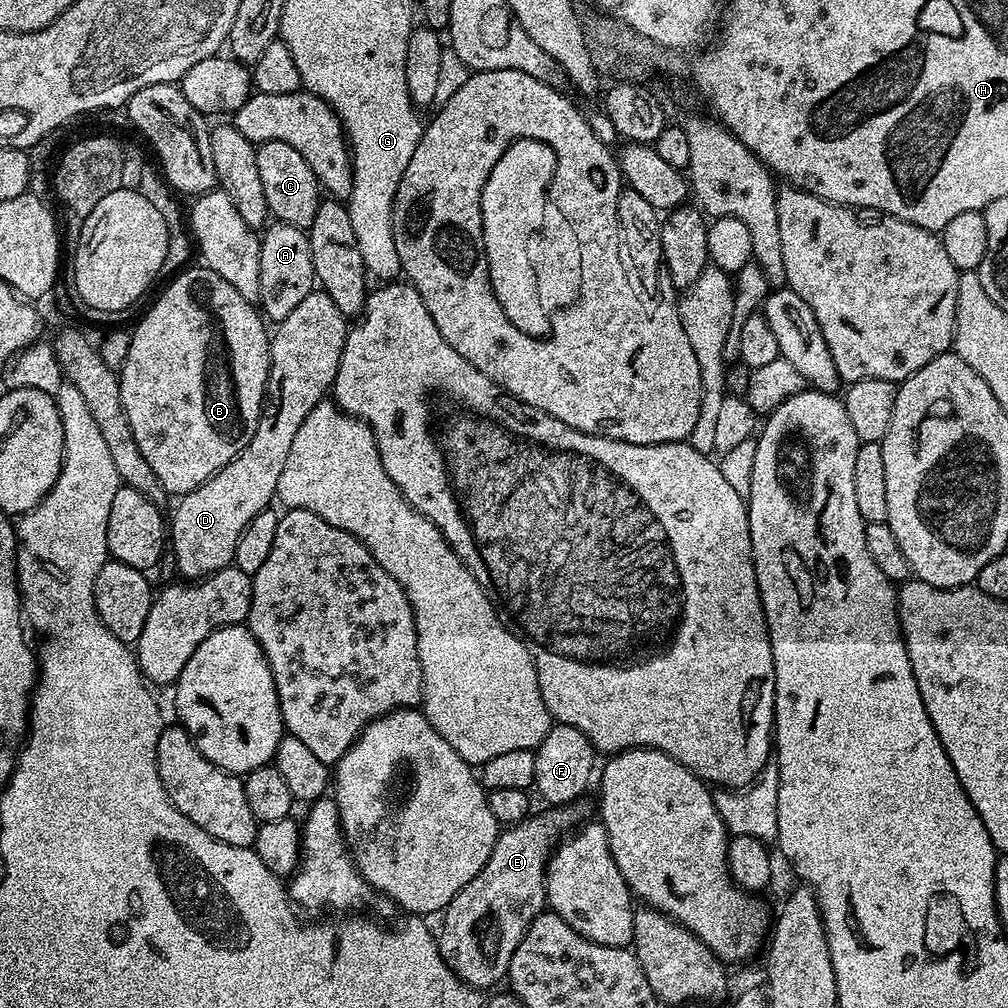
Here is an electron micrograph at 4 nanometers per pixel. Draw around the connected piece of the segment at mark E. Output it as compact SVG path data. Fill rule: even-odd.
M573 802L548 806L544 808L545 812L537 811L522 823L505 827L496 838L494 850L490 850L490 858L486 860L486 866L482 866L480 873L466 886L462 886L462 890L458 890L458 894L444 909L442 913L444 925L441 926L440 932L438 931L440 953L447 962L448 969L455 976L460 977L462 983L477 990L485 990L484 988L492 990L499 985L496 984L499 980L501 983L507 977L510 958L514 958L514 950L518 950L518 942L522 942L534 918L538 918L546 911L548 891L544 878L548 871L548 857L561 843L565 834L571 833L577 826L585 823L586 817L578 805L580 804Z

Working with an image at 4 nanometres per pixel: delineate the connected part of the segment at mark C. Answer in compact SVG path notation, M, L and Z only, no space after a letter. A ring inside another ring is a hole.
M268 140L256 149L258 158L258 175L262 182L262 190L266 194L266 206L273 221L298 226L302 229L312 227L318 214L318 206L322 199L319 178L310 170L310 162L294 150L294 146L286 146L286 142Z

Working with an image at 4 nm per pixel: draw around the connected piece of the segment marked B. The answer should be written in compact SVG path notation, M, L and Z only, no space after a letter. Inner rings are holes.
M206 266L192 267L185 267L173 279L177 280L153 302L152 309L141 318L140 325L131 329L130 354L126 356L126 362L118 373L122 406L126 410L126 418L130 418L130 430L134 430L134 442L138 442L138 450L142 450L142 458L150 462L150 470L158 474L158 482L162 482L167 492L176 498L202 486L202 482L206 482L215 472L222 470L222 466L226 466L248 445L250 438L254 438L256 433L260 412L264 408L264 397L268 391L270 332L269 329L264 329L265 317L261 315L253 301L242 298L242 294L238 294L238 290L234 290L234 286L226 282L226 278L218 278L218 274L214 274Z

